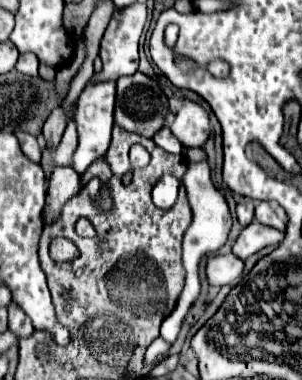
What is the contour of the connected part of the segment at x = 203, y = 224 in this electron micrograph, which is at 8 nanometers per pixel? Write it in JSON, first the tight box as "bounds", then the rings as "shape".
{"bounds":[146,161,232,363],"shape":[[[206,161],[202,163],[190,163],[190,173],[184,175],[182,179],[184,187],[186,187],[186,193],[188,193],[188,201],[190,201],[190,207],[192,207],[192,213],[194,213],[194,219],[192,219],[192,225],[188,227],[188,231],[184,233],[184,269],[186,269],[186,285],[184,285],[184,291],[174,307],[174,311],[170,313],[170,317],[166,317],[166,321],[162,323],[162,329],[160,329],[160,337],[150,343],[148,351],[146,351],[146,363],[156,363],[160,361],[162,357],[166,357],[168,353],[168,347],[176,341],[178,333],[180,333],[180,327],[182,327],[182,321],[188,313],[188,309],[192,307],[192,303],[196,301],[196,297],[200,295],[200,279],[198,279],[198,265],[200,265],[200,259],[208,253],[214,253],[218,251],[226,239],[228,239],[228,233],[230,233],[230,227],[232,227],[232,215],[230,209],[228,209],[228,203],[224,199],[224,195],[214,187],[212,183],[212,177],[210,177],[210,167]]]}

